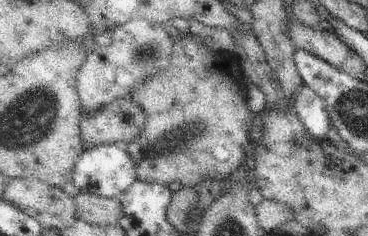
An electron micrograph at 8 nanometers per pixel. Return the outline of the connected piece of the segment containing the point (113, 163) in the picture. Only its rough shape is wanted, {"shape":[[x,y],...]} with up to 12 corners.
{"shape":[[118,144],[92,145],[73,183],[111,199],[139,179],[137,163]]}

